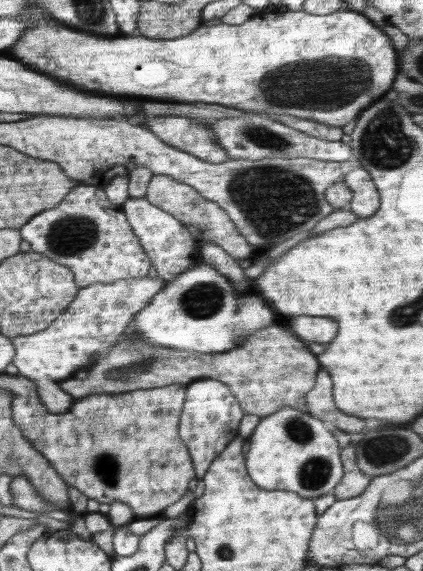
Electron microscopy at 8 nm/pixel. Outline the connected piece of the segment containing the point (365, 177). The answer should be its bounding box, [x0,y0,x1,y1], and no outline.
[343,168,380,218]

